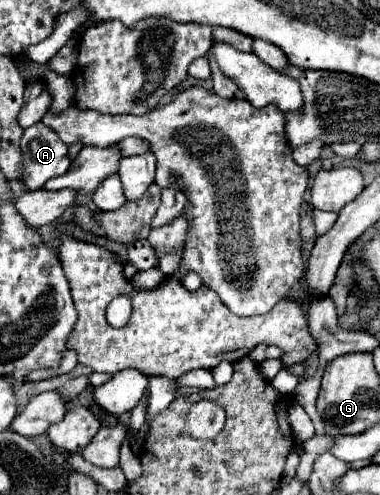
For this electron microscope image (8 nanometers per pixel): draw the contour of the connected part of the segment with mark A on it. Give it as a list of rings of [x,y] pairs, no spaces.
[[[35,123],[25,129],[21,139],[21,159],[25,161],[23,187],[37,191],[51,177],[67,173],[71,159],[67,145],[43,123]]]

